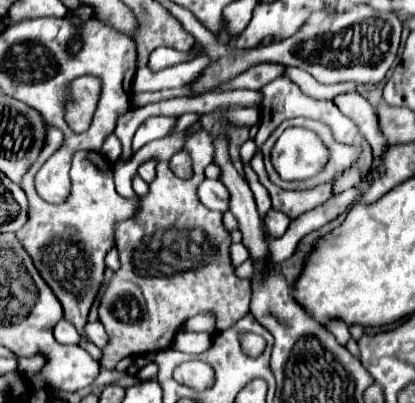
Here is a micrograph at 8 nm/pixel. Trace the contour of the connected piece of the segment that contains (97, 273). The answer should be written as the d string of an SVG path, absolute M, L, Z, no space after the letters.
M48 125L48 137L44 139L44 149L34 161L32 169L22 179L22 189L28 197L28 221L16 231L16 239L24 245L26 253L32 257L40 277L48 283L52 293L58 297L64 319L70 321L84 337L84 325L88 321L90 307L104 283L104 257L114 247L114 227L138 213L140 197L124 199L114 189L112 163L102 153L78 151L72 159L72 193L62 205L50 205L38 197L34 189L34 175L42 163L62 145L60 129Z

